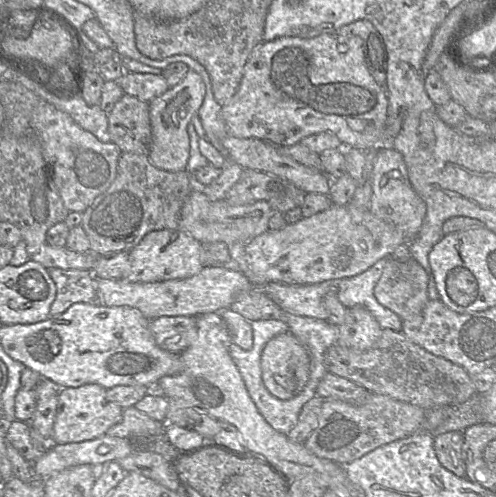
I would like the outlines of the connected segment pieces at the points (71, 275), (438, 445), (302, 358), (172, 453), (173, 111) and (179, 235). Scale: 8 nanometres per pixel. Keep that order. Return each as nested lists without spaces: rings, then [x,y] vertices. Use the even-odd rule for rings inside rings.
[[[61,268],[47,270],[57,288],[56,298],[50,308],[51,316],[63,313],[75,303],[104,305],[97,278],[92,271]]]
[[[451,431],[434,438],[434,450],[438,461],[460,478],[466,477],[463,443],[463,431]]]
[[[291,332],[283,333],[265,345],[261,368],[268,391],[278,399],[289,400],[299,395],[308,383],[310,355]]]
[[[135,406],[124,408],[121,420],[106,434],[129,440],[135,450],[161,454],[171,463],[180,456],[180,452],[165,437],[164,423],[150,418]]]
[[[189,69],[178,85],[169,88],[163,95],[148,103],[151,124],[151,149],[148,157],[156,168],[168,172],[185,170],[190,153],[187,127],[192,117],[197,115],[205,93],[206,87],[202,78]]]
[[[179,228],[151,231],[128,251],[130,273],[125,279],[130,282],[160,282],[192,277],[204,268],[201,246],[199,241]]]

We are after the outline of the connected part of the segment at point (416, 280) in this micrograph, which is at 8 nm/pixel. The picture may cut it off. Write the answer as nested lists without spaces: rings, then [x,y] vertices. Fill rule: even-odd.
[[[389,259],[374,289],[377,301],[395,312],[401,320],[414,319],[429,301],[429,277],[414,259]]]

